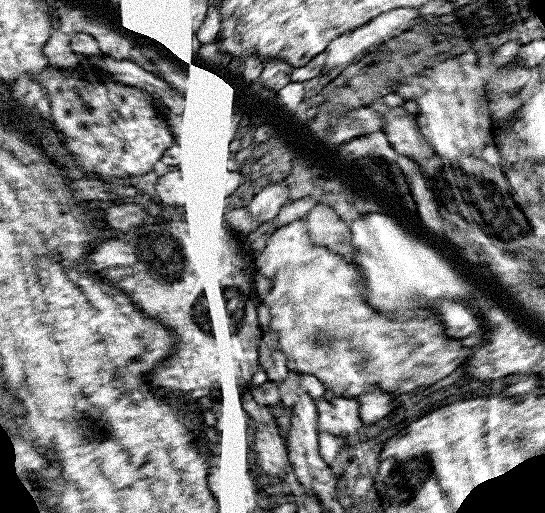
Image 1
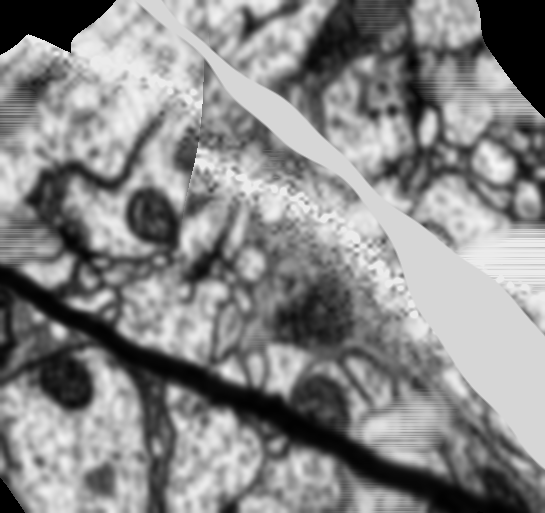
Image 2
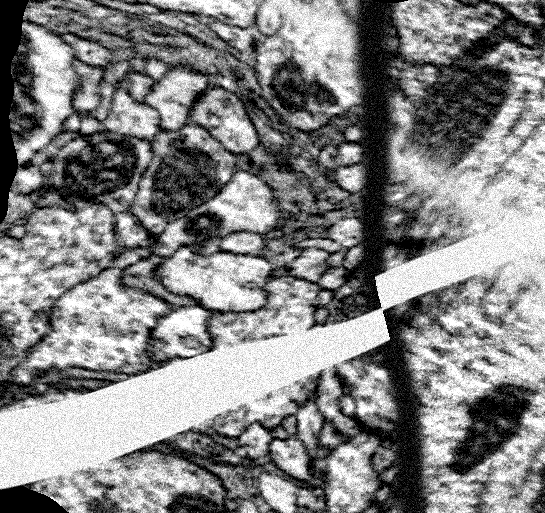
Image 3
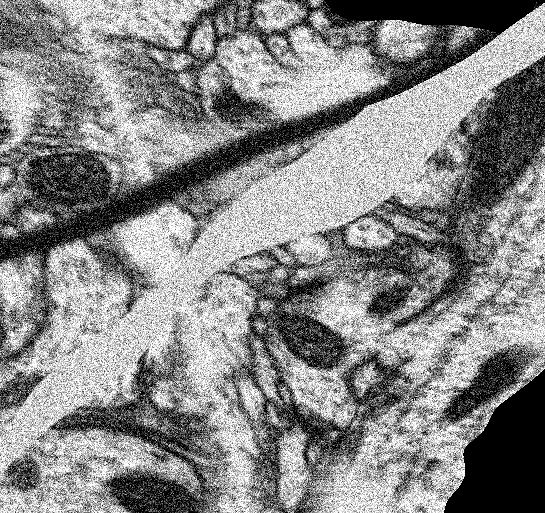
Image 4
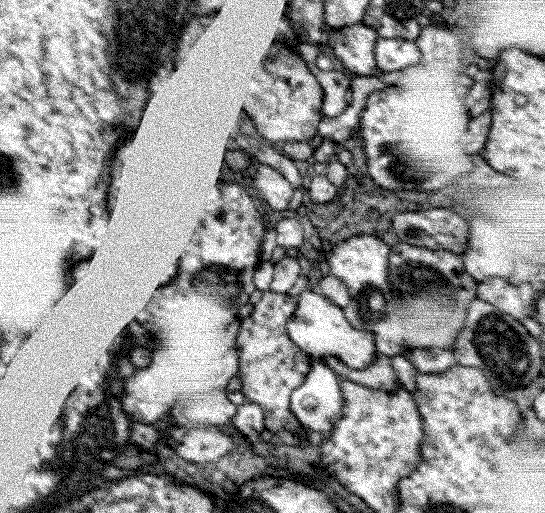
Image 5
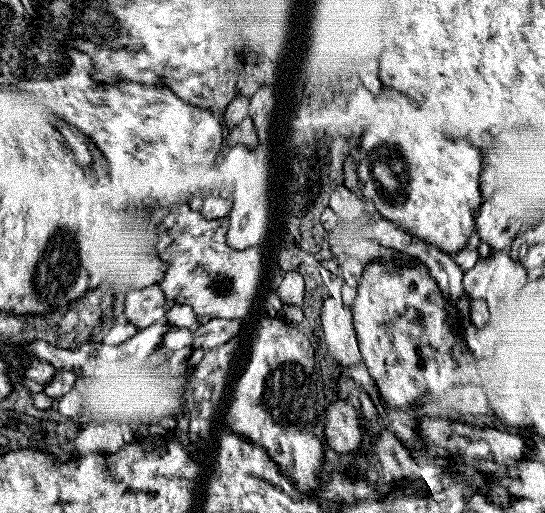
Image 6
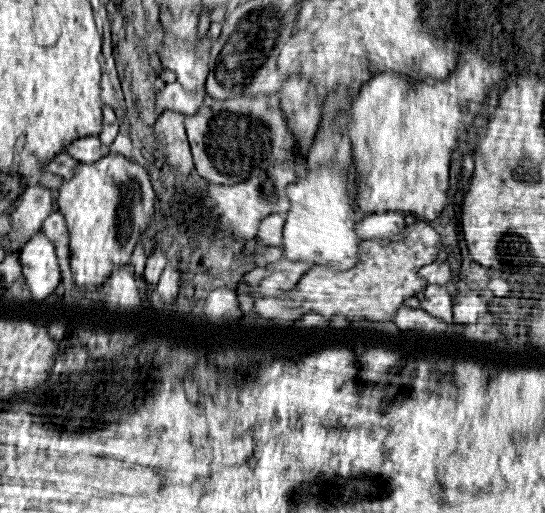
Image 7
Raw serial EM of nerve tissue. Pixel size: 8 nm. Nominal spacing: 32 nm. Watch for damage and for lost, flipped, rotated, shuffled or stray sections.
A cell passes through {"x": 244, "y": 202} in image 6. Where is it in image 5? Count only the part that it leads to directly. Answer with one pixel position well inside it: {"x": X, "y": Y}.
{"x": 317, "y": 326}

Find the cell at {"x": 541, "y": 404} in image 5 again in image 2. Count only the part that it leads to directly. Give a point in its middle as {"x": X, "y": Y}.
{"x": 391, "y": 499}

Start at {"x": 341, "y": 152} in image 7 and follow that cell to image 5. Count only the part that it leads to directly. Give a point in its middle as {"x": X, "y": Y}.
{"x": 381, "y": 375}

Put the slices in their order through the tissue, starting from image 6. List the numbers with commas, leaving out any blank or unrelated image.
6, 1, 2, 7, 4, 3, 5

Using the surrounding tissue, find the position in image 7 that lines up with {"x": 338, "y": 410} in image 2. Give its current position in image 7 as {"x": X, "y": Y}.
{"x": 214, "y": 133}

